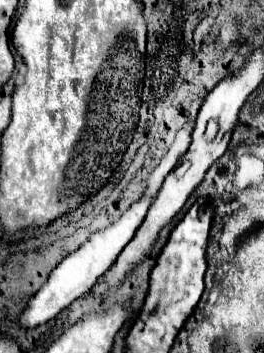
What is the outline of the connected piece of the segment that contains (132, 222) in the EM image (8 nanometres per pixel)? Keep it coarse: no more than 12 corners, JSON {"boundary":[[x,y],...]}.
{"boundary":[[205,97],[191,103],[143,197],[65,255],[31,297],[23,327],[53,319],[117,261],[169,171],[187,153]]}

